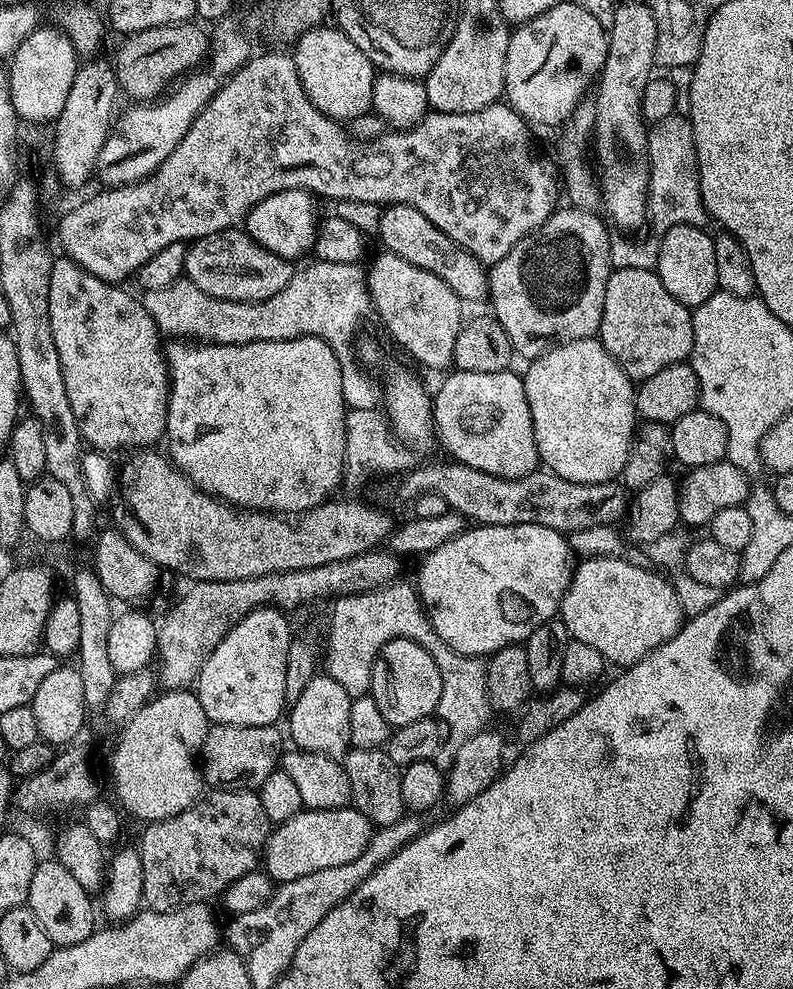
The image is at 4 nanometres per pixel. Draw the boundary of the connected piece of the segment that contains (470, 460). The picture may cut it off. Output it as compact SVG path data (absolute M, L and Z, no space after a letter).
M456 370L448 375L434 392L432 422L439 443L441 440L452 455L449 457L457 464L502 478L518 478L537 471L540 456L536 453L523 379L512 370L494 374Z

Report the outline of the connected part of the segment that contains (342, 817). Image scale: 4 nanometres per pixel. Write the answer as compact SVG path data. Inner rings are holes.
M354 806L302 810L294 818L271 829L268 842L264 845L262 864L277 885L294 882L294 878L306 878L306 874L314 874L314 870L330 870L330 866L346 866L346 862L354 862L354 858L358 858L358 854L366 850L373 831L374 825L368 821L366 814L362 814Z

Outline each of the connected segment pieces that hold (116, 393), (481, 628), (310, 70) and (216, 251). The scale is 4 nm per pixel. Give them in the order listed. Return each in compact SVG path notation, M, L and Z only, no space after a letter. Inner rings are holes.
M56 258L52 261L52 273L50 274L50 330L54 334L54 346L58 346L58 358L62 362L62 374L64 375L64 381L66 382L66 395L70 398L70 406L74 406L74 418L78 418L78 430L80 431L81 436L84 437L85 445L89 449L95 450L97 452L102 452L105 454L113 454L119 448L132 448L131 450L148 450L153 446L156 446L156 443L163 441L165 439L166 433L168 431L168 393L170 391L170 373L168 370L168 361L166 359L165 349L160 348L160 340L162 341L162 333L159 328L156 327L154 318L150 318L150 314L145 310L143 303L139 299L136 300L128 292L123 292L123 287L107 284L102 278L94 278L94 274L90 274L86 270L82 270L74 261L67 258Z
M482 524L465 527L458 538L446 542L446 546L438 546L438 550L428 553L419 564L420 573L414 584L438 638L463 656L487 658L507 644L527 640L533 630L559 613L562 598L572 581L574 553L569 537L553 528L537 524Z
M317 26L295 41L294 59L302 86L322 114L334 121L347 122L369 115L372 107L372 87L378 75L370 58L350 42L345 32L335 26Z
M239 227L227 228L200 240L193 240L184 253L186 279L194 282L198 290L219 300L265 300L278 294L278 290L290 282L293 271L289 261L254 242L254 238Z

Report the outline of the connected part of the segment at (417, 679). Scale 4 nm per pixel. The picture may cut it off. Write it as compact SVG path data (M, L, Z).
M398 636L380 647L376 661L370 665L370 694L388 725L401 728L406 722L418 722L418 718L435 713L442 698L442 674L438 674L434 658L418 642Z

